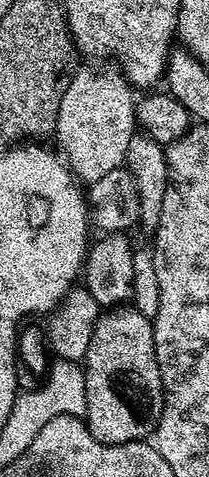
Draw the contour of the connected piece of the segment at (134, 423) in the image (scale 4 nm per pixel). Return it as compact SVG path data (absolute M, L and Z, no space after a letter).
M131 305L108 308L99 315L82 359L86 384L84 414L90 432L106 444L148 440L156 433L164 407L164 389L154 352L152 319Z

